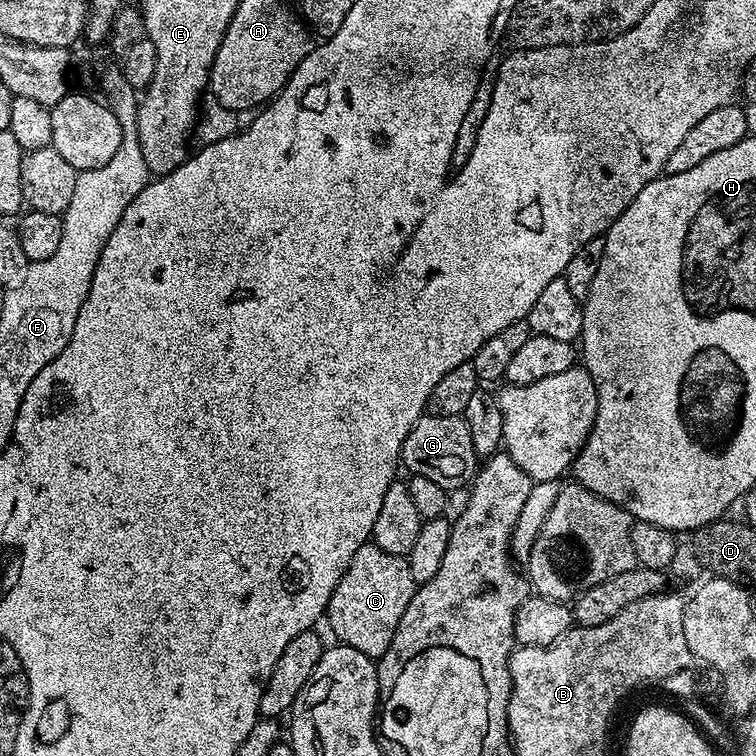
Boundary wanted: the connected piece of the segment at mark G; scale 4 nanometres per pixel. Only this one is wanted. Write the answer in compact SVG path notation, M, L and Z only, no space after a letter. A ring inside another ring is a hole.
M425 414L418 422L414 422L410 434L406 434L400 450L400 464L403 471L405 468L405 473L430 478L430 482L451 490L463 488L469 483L470 477L477 471L478 458L469 442L469 434L461 417Z

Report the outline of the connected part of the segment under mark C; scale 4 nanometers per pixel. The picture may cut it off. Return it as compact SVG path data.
M366 543L350 558L338 586L334 586L334 594L330 594L328 628L339 643L358 650L361 656L382 657L417 587L410 578L405 557L386 554L376 544Z

